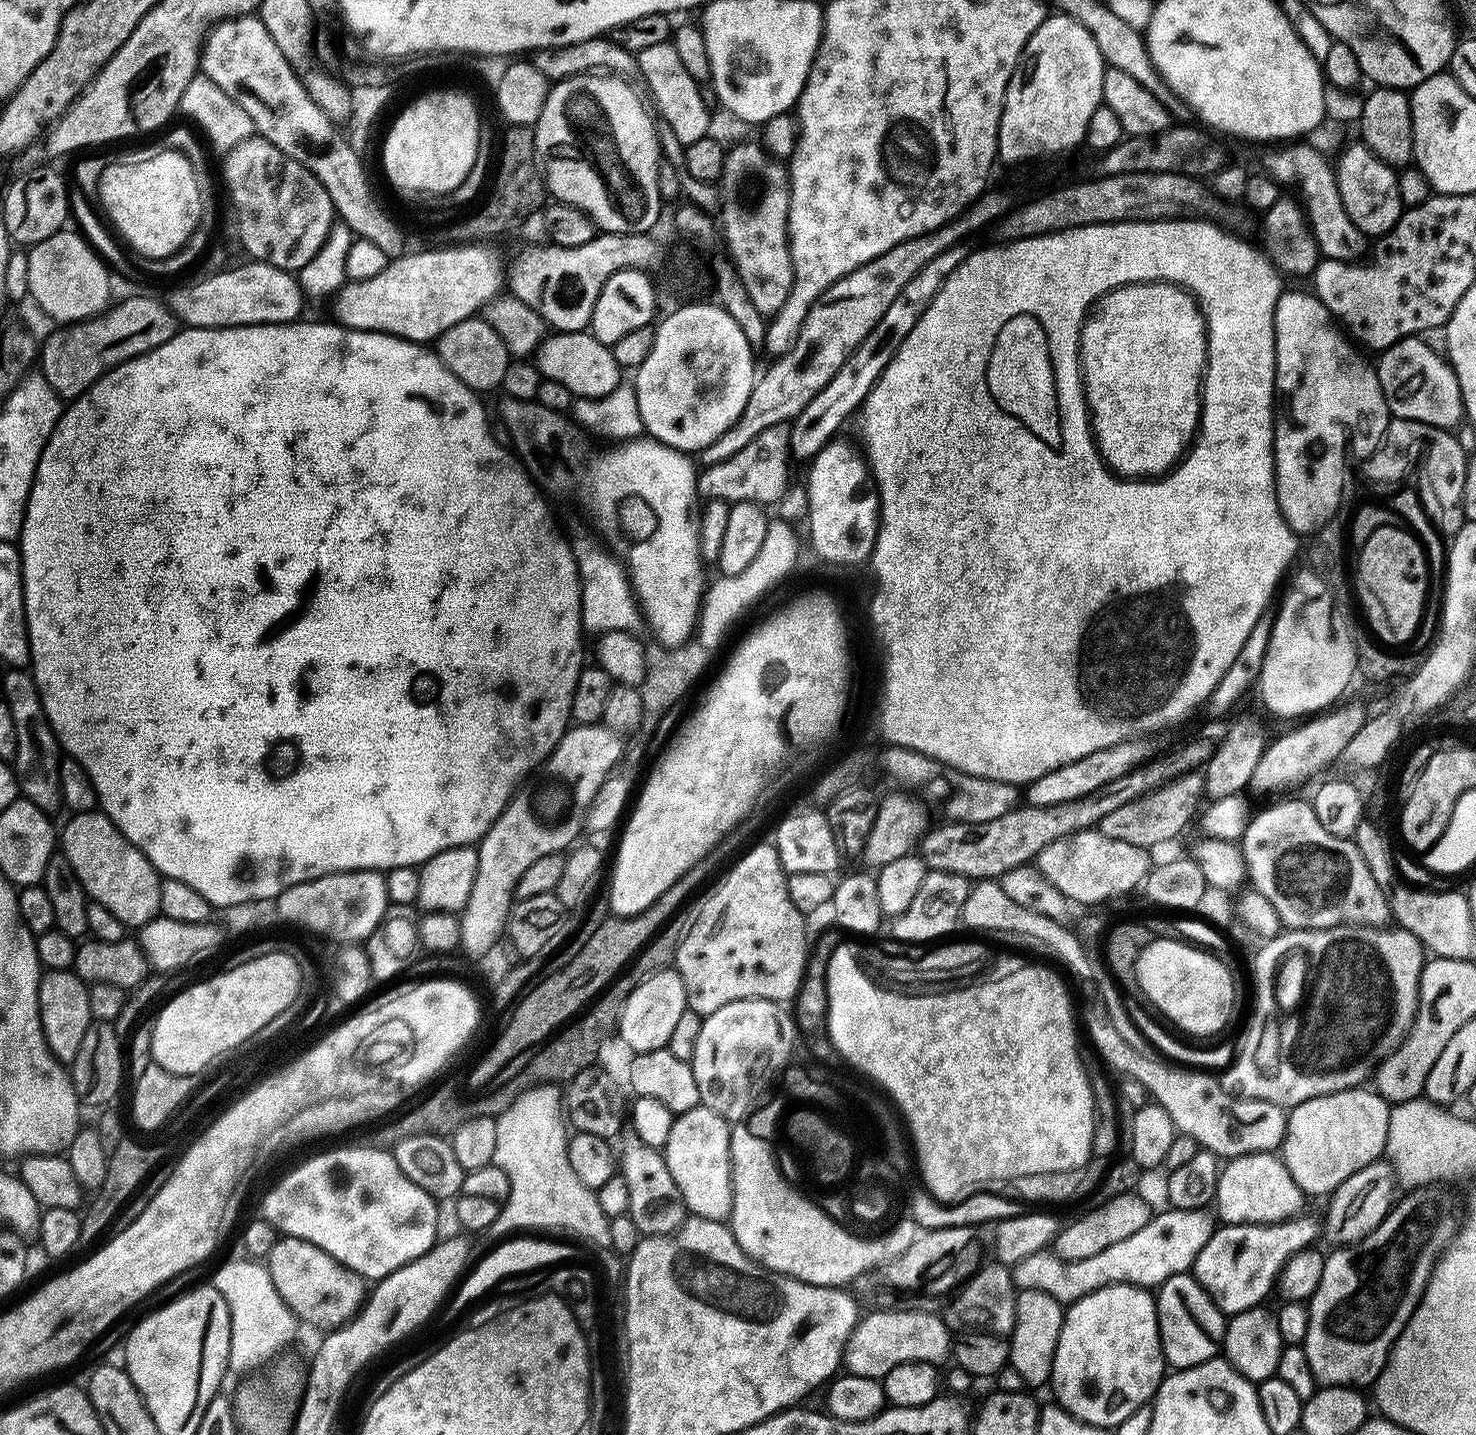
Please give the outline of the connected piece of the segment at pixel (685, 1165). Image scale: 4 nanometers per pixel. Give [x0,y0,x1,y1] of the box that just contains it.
[662,1106,732,1222]

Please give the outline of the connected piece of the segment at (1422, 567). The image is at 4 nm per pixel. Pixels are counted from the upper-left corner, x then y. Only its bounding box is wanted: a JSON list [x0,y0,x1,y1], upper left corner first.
[1356,526,1430,644]

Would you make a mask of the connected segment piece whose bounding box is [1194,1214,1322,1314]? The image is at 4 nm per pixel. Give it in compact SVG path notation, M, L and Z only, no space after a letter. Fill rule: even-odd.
M1297 1214L1279 1224L1224 1224L1213 1231L1196 1256L1194 1275L1221 1312L1235 1314L1263 1305L1289 1258L1317 1243L1321 1221L1319 1224L1314 1217L1304 1215Z

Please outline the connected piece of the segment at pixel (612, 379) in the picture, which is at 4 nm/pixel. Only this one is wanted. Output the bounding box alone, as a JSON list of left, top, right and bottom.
[534,331,622,400]

